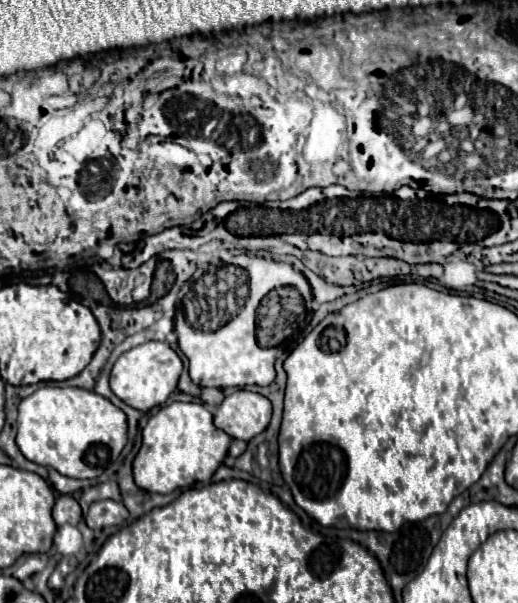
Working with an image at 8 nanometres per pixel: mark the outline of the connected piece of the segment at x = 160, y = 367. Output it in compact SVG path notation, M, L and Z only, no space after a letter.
M144 342L134 346L132 350L124 352L110 374L110 388L112 392L124 400L128 406L148 412L154 406L160 406L168 400L168 396L176 390L178 378L182 372L180 356L168 346L168 342Z

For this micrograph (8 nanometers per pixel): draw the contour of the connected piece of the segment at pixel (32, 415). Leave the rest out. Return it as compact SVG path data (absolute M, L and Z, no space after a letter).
M42 386L18 406L18 436L16 444L20 452L42 466L50 466L68 478L98 478L108 464L112 464L128 442L126 414L116 408L108 398L84 388L60 388Z

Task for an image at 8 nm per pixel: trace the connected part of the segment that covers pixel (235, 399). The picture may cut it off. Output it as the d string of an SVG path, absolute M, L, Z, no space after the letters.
M236 390L214 408L214 422L228 436L252 440L266 430L272 416L272 404L266 396L250 390Z

